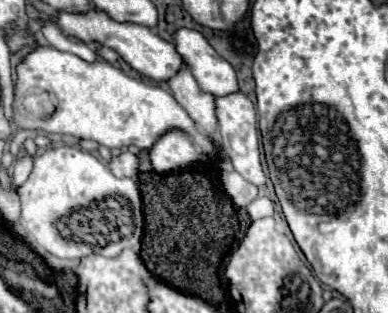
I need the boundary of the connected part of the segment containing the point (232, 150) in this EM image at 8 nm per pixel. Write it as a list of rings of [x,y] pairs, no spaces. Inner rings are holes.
[[[241,91],[229,93],[225,97],[215,97],[215,115],[217,115],[221,139],[223,139],[223,149],[229,155],[235,171],[255,185],[265,185],[267,177],[261,167],[261,153],[257,153],[259,151],[257,149],[259,147],[257,115],[255,115],[255,107],[253,107],[251,99]]]

